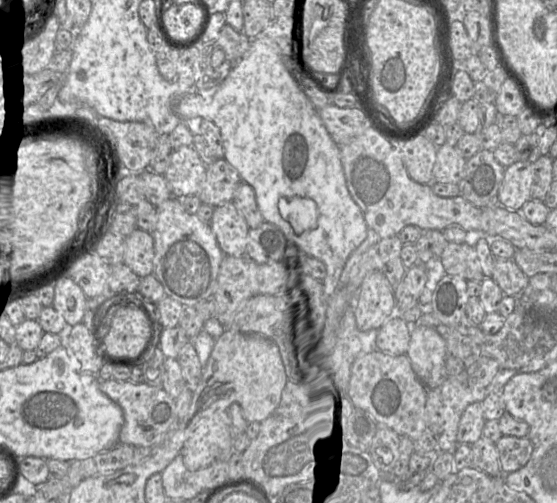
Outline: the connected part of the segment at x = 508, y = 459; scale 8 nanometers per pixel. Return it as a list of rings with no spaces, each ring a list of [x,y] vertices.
[[[502,436],[495,445],[504,475],[524,467],[534,450],[534,445],[528,437]]]

